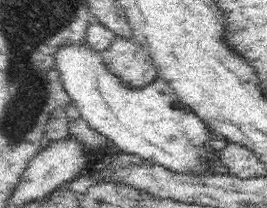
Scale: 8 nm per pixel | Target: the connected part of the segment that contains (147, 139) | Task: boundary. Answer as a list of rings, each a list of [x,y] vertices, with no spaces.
[[[85,41],[81,42],[81,45],[79,42],[61,45],[55,53],[55,66],[63,82],[63,88],[67,90],[72,104],[79,110],[82,120],[85,120],[91,129],[109,138],[111,146],[115,145],[115,152],[133,153],[173,173],[196,173],[196,175],[209,172],[207,161],[211,157],[216,155],[219,158],[219,152],[209,146],[209,141],[216,136],[185,102],[177,98],[175,91],[161,77],[157,76],[153,83],[141,89],[132,89],[106,67],[101,53],[93,50]]]

